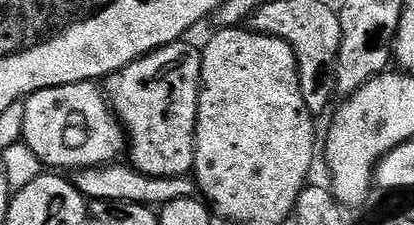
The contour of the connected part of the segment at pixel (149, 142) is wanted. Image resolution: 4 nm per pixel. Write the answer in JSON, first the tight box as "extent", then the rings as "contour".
{"extent":[104,41,202,177],"contour":[[[173,41],[137,57],[104,81],[106,100],[121,121],[128,142],[129,164],[149,177],[184,177],[194,167],[202,51],[188,42]]]}

